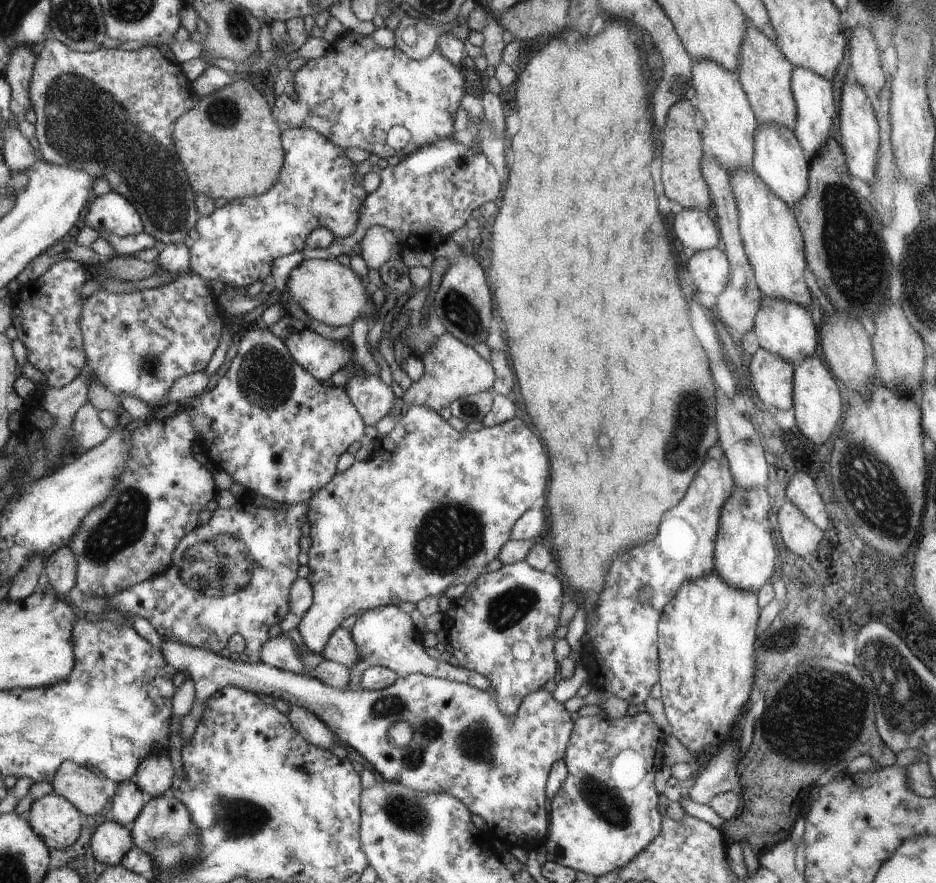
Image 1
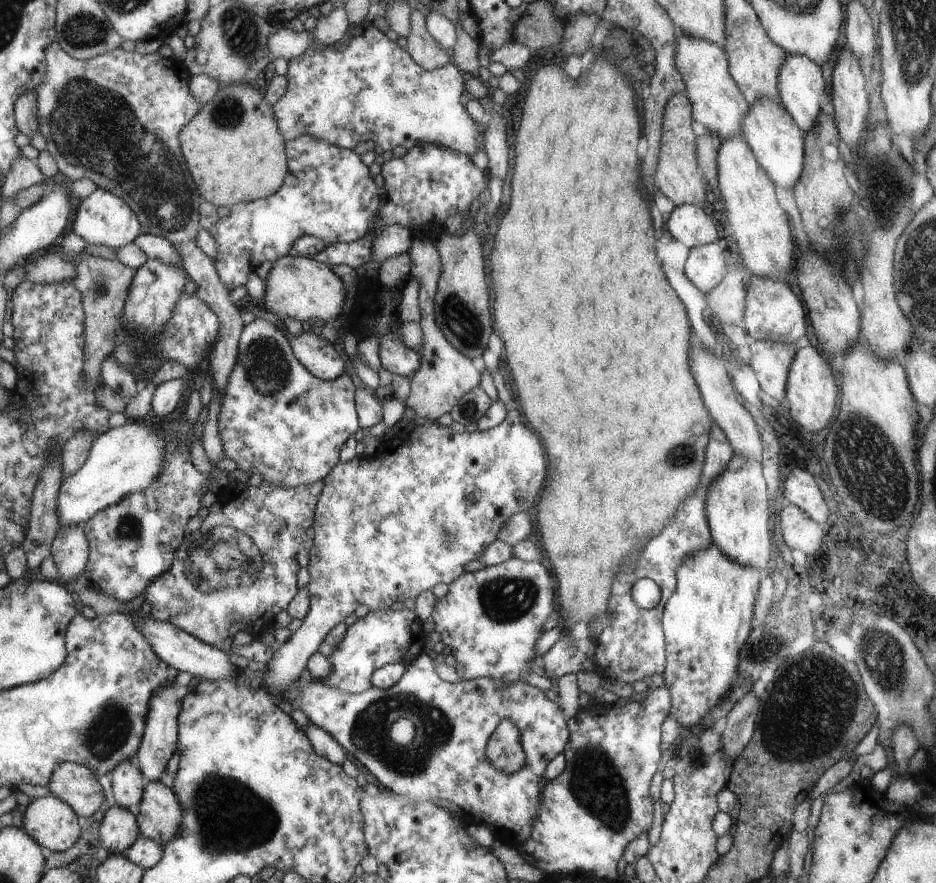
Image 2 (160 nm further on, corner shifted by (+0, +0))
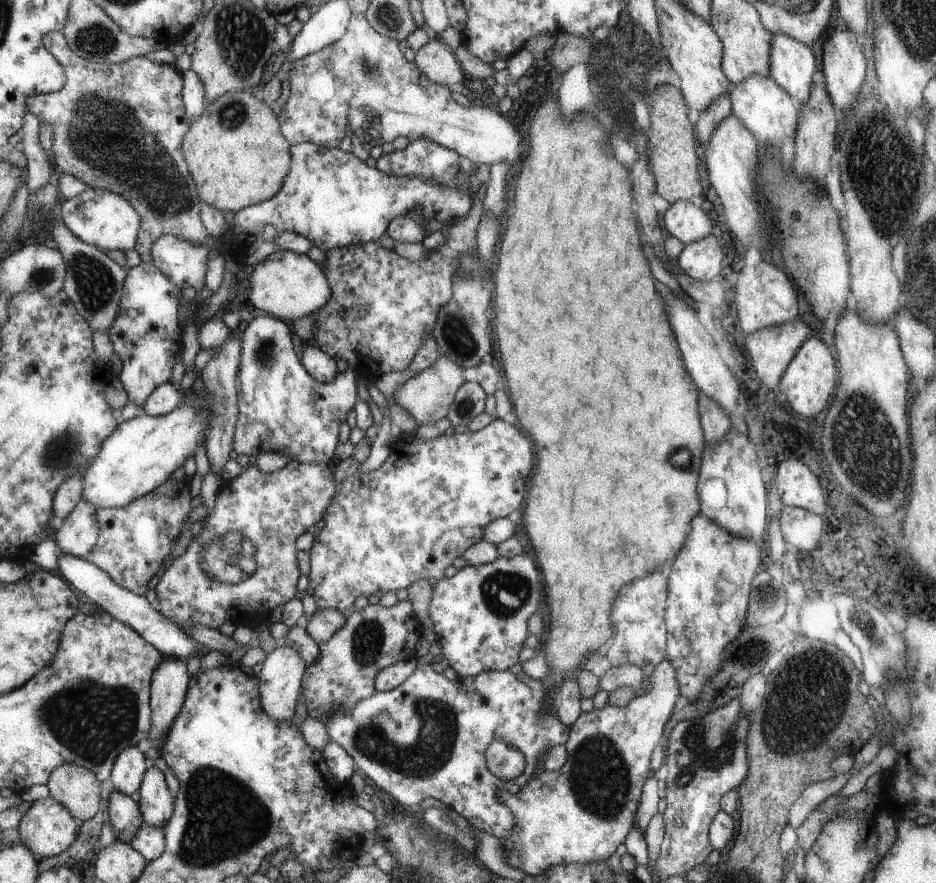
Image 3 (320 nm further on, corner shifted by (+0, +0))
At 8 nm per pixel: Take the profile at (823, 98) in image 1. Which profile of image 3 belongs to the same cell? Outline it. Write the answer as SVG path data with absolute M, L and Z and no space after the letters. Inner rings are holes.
M773 33L770 44L769 76L802 106L811 92L811 74L815 70L813 52L783 33Z

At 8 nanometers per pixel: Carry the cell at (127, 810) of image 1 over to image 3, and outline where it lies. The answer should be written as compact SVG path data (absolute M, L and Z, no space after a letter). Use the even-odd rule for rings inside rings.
M130 746L118 756L112 771L112 782L115 790L129 796L138 797L144 776L150 767L147 755L139 746Z

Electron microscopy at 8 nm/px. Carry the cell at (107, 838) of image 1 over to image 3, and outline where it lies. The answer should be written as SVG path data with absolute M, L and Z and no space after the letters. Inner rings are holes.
M114 788L109 794L109 804L109 823L117 836L117 840L130 843L137 831L146 822L138 798Z

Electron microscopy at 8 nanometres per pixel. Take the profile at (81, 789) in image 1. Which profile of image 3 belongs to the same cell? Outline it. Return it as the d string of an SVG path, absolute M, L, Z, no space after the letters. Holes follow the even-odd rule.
M78 764L58 766L51 773L47 787L55 800L82 821L93 818L102 807L101 781L94 772Z

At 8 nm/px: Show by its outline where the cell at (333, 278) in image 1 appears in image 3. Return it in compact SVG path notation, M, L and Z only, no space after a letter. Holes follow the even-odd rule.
M275 250L264 260L253 265L249 276L249 302L256 313L276 316L281 320L296 320L312 314L329 302L329 280L323 268L306 254Z

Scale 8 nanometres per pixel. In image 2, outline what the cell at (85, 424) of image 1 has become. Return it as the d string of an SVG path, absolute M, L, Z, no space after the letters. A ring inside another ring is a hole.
M81 431L64 444L62 452L64 480L73 476L87 462L97 436L99 435L96 433Z

